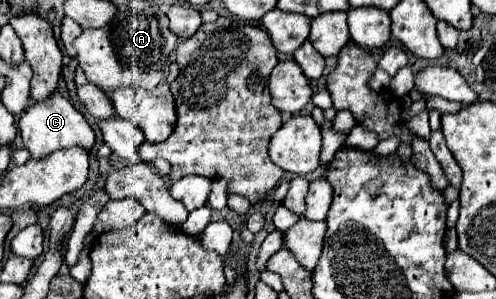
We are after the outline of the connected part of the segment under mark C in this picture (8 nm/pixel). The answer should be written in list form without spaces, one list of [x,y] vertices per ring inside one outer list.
[[[58,92],[50,100],[26,108],[20,116],[18,128],[20,128],[24,148],[30,152],[30,158],[34,158],[34,160],[46,158],[52,152],[62,150],[62,148],[80,146],[82,150],[88,152],[94,146],[94,130],[90,128],[86,118],[66,98],[62,98]]]

